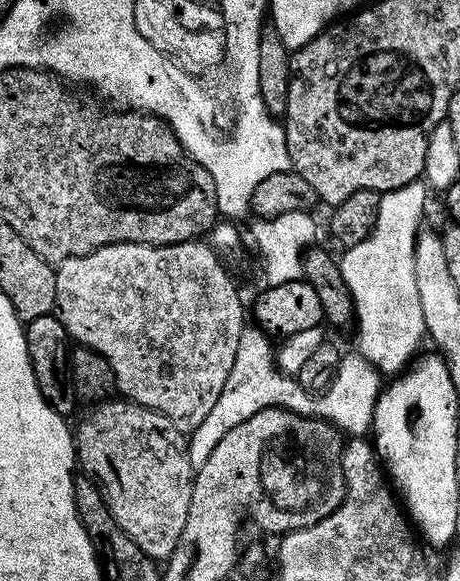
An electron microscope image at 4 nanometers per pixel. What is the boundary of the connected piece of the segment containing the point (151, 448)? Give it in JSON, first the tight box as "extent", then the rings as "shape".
{"extent":[75,397,195,561],"shape":[[[110,397],[90,407],[93,408],[82,417],[81,424],[75,427],[75,446],[77,448],[77,463],[80,470],[82,467],[85,470],[82,472],[99,489],[99,493],[103,497],[103,501],[107,505],[111,517],[119,525],[119,529],[123,529],[123,533],[127,533],[127,537],[131,537],[131,541],[135,541],[135,545],[139,545],[139,549],[143,549],[143,553],[147,553],[150,557],[158,561],[169,559],[175,549],[175,545],[179,545],[179,537],[183,533],[183,525],[187,525],[189,506],[193,500],[193,476],[195,472],[191,461],[188,459],[186,436],[177,430],[177,426],[173,424],[172,419],[159,414],[158,411],[152,411],[146,407],[141,407],[137,403],[131,403],[124,397]]]}

